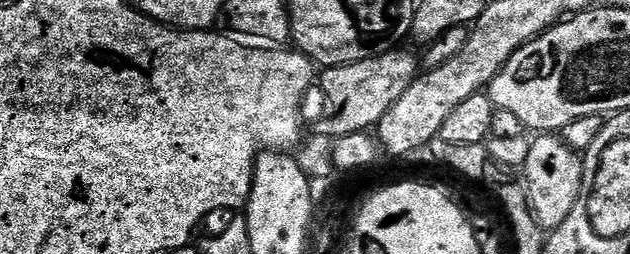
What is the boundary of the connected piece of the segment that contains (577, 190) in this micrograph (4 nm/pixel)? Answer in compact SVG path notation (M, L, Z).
M540 134L532 140L530 154L526 154L526 162L522 165L522 180L528 190L528 205L541 228L557 228L566 222L566 218L570 218L570 210L574 210L586 188L584 175L583 159L559 135Z

